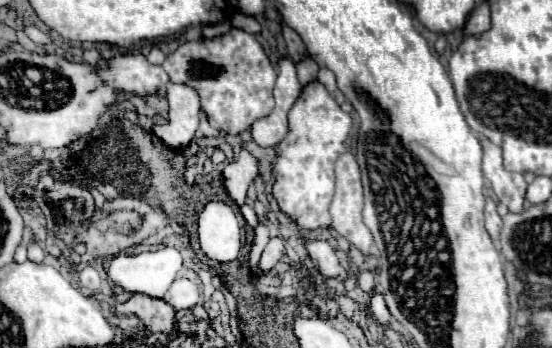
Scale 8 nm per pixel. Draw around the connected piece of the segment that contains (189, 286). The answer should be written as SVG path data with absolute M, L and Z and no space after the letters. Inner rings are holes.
M178 278L172 282L164 296L164 300L172 305L176 311L193 309L200 302L200 288L194 280ZM188 294L188 296L186 296Z

